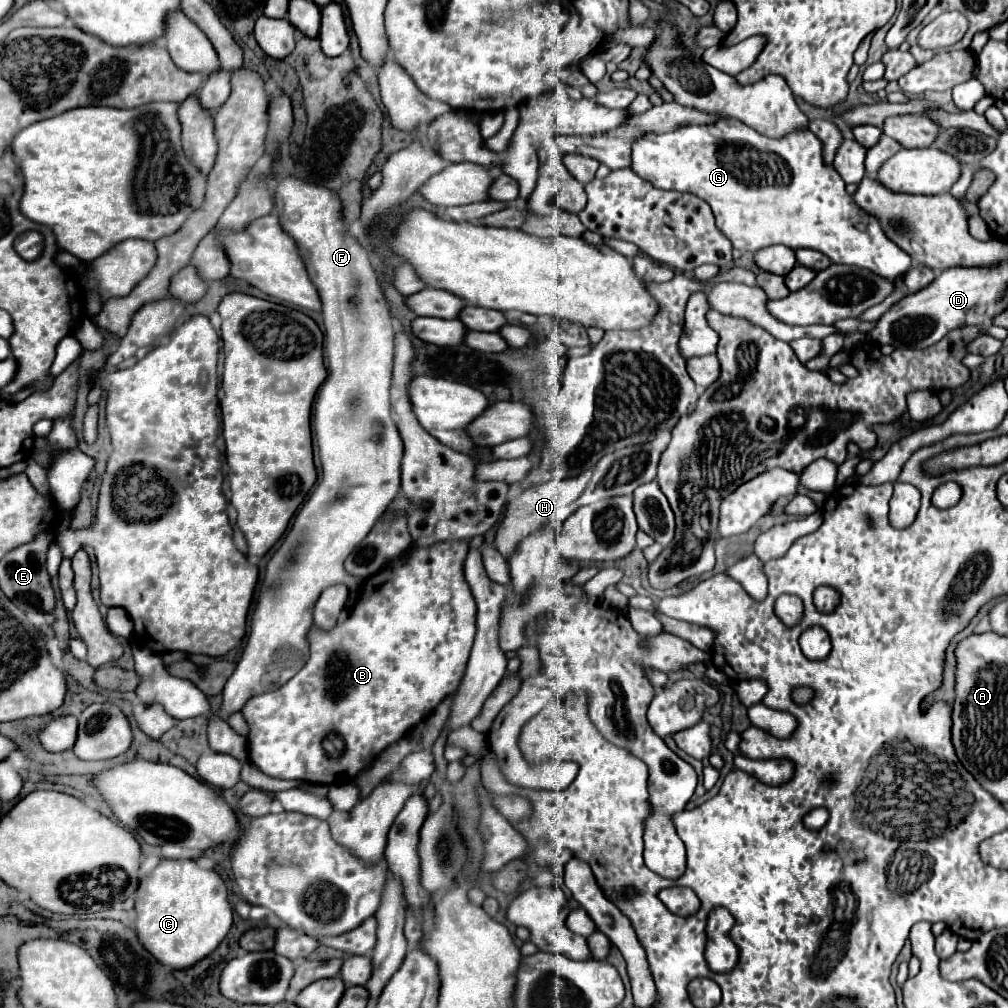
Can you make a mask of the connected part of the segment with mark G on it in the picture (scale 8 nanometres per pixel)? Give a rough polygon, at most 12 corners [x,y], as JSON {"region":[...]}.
{"region":[[811,130],[647,134],[631,168],[703,198],[737,250],[903,276]]}

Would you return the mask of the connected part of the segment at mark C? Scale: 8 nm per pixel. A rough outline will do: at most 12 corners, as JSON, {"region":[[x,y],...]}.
{"region":[[161,860],[135,902],[139,942],[187,970],[229,934],[219,874]]}

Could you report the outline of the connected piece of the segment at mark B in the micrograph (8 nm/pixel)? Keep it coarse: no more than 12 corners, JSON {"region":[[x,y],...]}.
{"region":[[469,542],[411,548],[243,706],[267,776],[349,782],[463,678]]}

